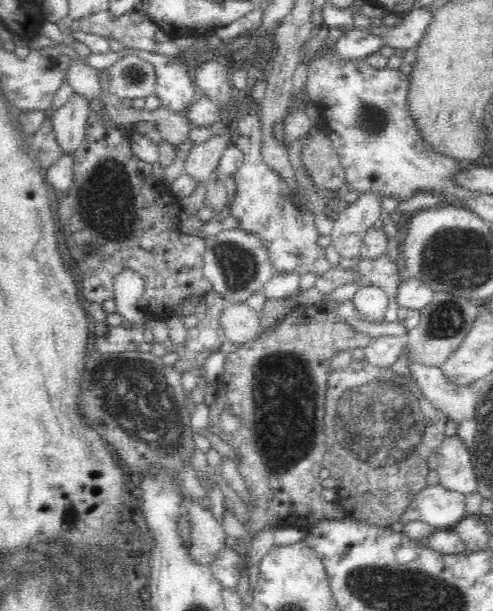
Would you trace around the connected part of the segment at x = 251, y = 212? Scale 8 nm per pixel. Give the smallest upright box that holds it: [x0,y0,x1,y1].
[226,79,332,276]

